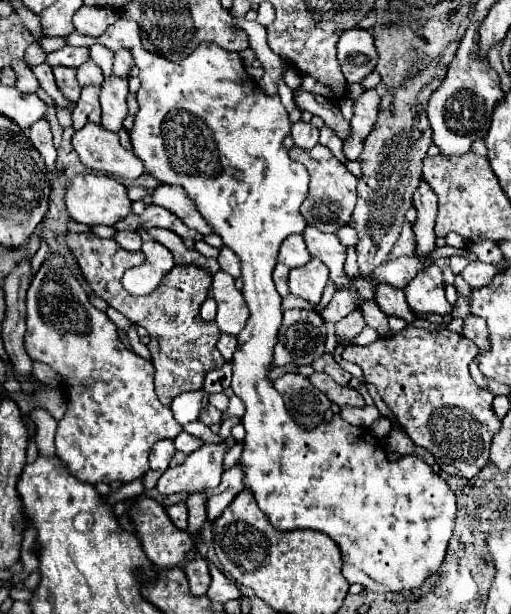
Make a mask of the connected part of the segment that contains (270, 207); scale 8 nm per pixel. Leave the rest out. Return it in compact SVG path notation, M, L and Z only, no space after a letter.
M124 17L110 25L96 41L113 52L128 49L140 69L138 77L142 85L136 95L140 111L130 129L136 157L142 159L146 171L158 181L184 187L202 217L212 225L214 233L218 233L224 245L242 261L242 293L250 307L250 319L238 335L238 349L232 359L232 389L246 405L246 437L240 457L246 487L256 495L258 507L266 513L272 527L280 531L318 529L320 533L326 533L342 551L342 575L348 583L358 583L372 593L422 587L446 557L446 547L456 525L456 493L416 455L388 461L386 451L370 429L354 427L338 415L334 415L332 421L322 421L316 429L302 429L294 423L282 395L270 381L278 327L284 317L282 297L272 283L272 269L278 263L282 241L306 229L300 205L308 195L310 183L306 167L292 161L282 147L282 139L290 133L286 107L278 95L266 95L260 91L260 87L246 75L238 53L228 53L212 43L204 43L186 59L174 63L146 51L140 43L138 25Z

